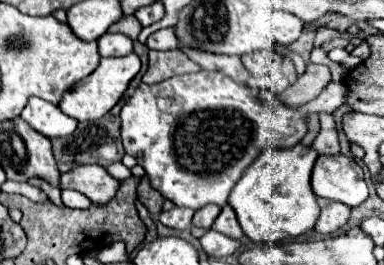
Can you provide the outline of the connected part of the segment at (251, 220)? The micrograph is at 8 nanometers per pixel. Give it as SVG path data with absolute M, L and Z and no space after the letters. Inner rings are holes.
M299 143L291 149L263 151L243 173L227 203L235 209L239 225L251 241L277 243L287 237L303 235L315 227L319 205L309 183L315 159L317 151Z

